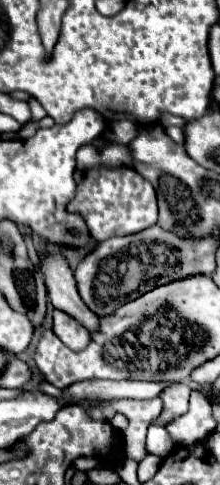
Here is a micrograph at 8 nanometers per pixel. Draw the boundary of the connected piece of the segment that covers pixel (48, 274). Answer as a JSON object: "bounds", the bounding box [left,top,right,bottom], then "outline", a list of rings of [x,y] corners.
{"bounds":[39,253,99,333],"outline":[[[55,253],[55,255],[39,255],[39,271],[41,271],[43,279],[45,279],[49,303],[55,309],[61,309],[61,311],[69,313],[71,317],[75,317],[77,321],[87,325],[87,329],[91,333],[97,331],[99,319],[81,301],[75,279],[73,279],[73,271],[71,271],[67,259],[63,255],[59,255],[59,253]]]}

